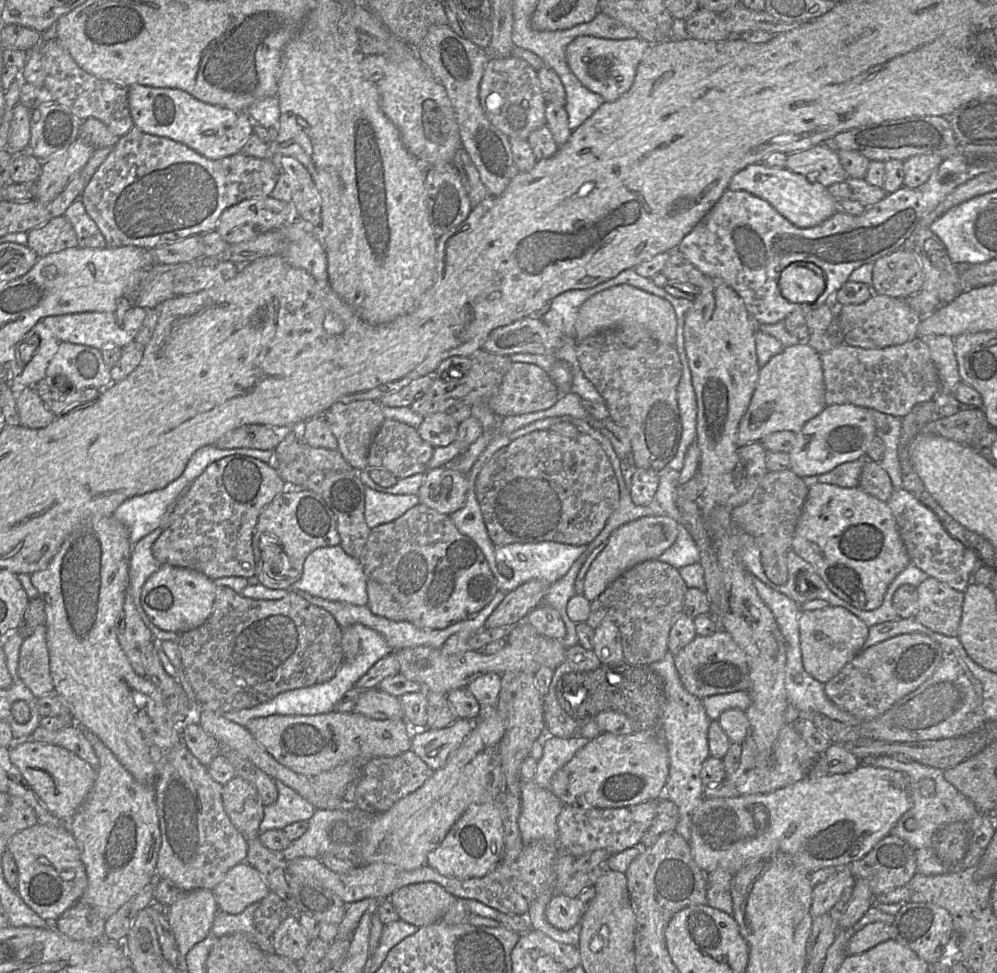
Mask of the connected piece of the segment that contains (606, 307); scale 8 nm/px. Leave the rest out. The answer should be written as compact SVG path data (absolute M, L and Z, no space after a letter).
M620 284L591 296L579 309L575 324L577 341L604 332L615 332L626 345L653 338L675 346L677 317L673 306L667 300L634 286Z

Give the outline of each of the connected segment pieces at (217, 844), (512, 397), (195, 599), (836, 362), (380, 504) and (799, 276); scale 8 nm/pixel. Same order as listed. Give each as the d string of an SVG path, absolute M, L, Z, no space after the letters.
M181 742L168 755L154 784L161 834L155 870L157 879L168 879L183 892L213 890L232 867L246 860L247 840L231 823L224 810L222 787L212 779L207 768L191 754L184 743Z
M512 363L504 375L498 392L486 400L488 407L500 417L523 415L550 408L558 400L558 389L549 374L530 363Z
M162 565L143 585L141 605L155 626L181 634L208 620L212 614L216 588L213 580L196 571Z
M922 338L882 349L863 349L842 343L819 354L826 406L853 404L902 419L915 405L934 399L940 392L937 368Z
M365 488L365 522L372 530L397 520L418 504L418 495L392 495Z
M796 261L779 278L782 296L793 303L814 303L826 288L826 275L817 265Z

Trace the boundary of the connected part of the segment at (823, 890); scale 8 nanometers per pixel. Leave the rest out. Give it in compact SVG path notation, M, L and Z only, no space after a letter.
M848 866L837 869L827 881L814 886L811 904L811 915L814 918L829 913L855 878Z

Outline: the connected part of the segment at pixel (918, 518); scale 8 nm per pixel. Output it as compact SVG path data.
M903 488L894 490L888 506L896 520L910 562L928 576L964 593L969 585L969 576L973 573L976 561L979 560L977 553L951 537L935 513Z

